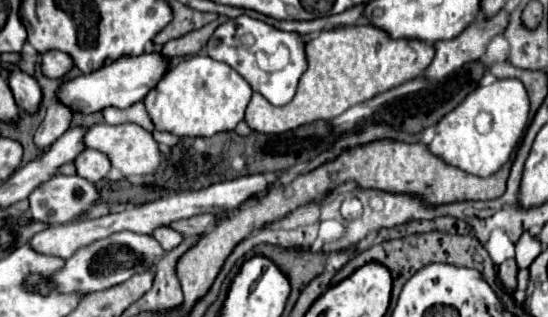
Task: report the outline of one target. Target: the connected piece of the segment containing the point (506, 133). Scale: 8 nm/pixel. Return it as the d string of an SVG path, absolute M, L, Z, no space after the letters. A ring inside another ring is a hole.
M516 78L496 80L488 86L476 88L470 96L466 96L466 100L458 108L454 108L438 122L436 136L428 144L428 150L446 164L456 166L464 172L476 176L490 176L508 162L526 124L528 124L528 94L524 84ZM480 112L488 112L492 116L492 130L486 134L480 134L474 126L474 118Z

